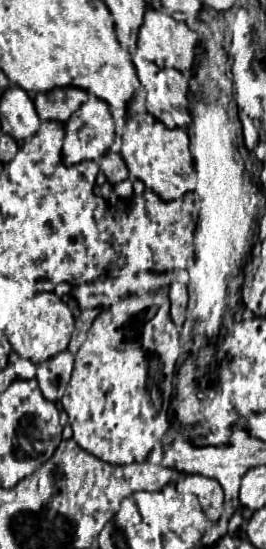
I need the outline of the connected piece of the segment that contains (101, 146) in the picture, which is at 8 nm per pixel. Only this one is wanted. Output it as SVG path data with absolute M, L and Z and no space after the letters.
M90 99L66 123L64 159L68 165L100 159L110 151L114 141L114 121L110 107L100 99Z

